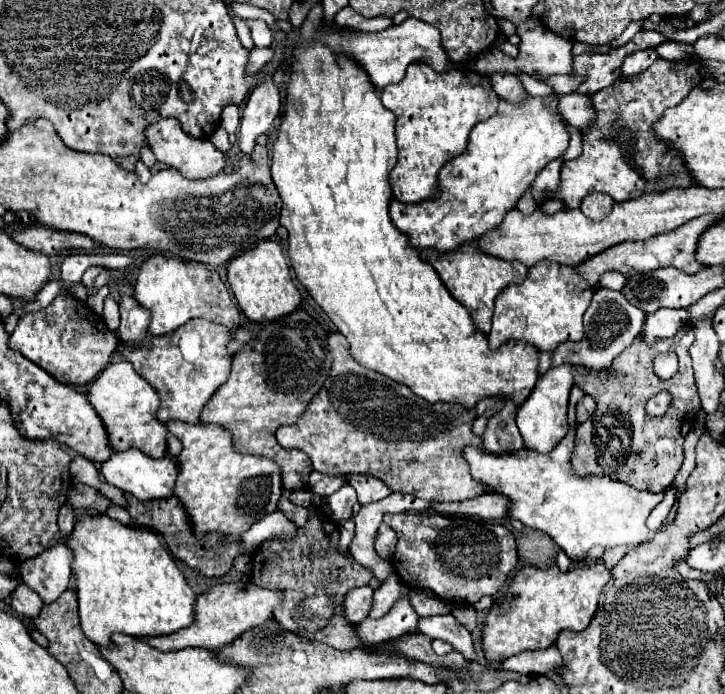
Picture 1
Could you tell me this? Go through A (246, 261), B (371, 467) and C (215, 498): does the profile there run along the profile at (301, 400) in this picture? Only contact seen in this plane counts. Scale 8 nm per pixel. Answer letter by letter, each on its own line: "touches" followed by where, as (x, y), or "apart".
A: touches (281, 317)
B: touches (305, 410)
C: touches (244, 453)

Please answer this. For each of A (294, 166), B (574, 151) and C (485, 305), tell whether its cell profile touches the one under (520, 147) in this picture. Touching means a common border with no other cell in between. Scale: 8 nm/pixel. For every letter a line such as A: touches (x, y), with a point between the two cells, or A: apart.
A: touches (398, 229)
B: touches (568, 139)
C: touches (459, 247)

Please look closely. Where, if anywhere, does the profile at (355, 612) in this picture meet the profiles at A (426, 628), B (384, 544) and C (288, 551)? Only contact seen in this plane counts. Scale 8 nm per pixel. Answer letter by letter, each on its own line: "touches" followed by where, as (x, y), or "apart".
A: apart
B: apart
C: touches (342, 604)

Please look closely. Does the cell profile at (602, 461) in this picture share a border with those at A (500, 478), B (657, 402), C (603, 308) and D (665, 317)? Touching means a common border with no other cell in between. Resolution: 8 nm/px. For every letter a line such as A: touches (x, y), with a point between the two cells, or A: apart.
A: touches (608, 475)
B: touches (660, 415)
C: touches (623, 350)
D: touches (662, 339)

